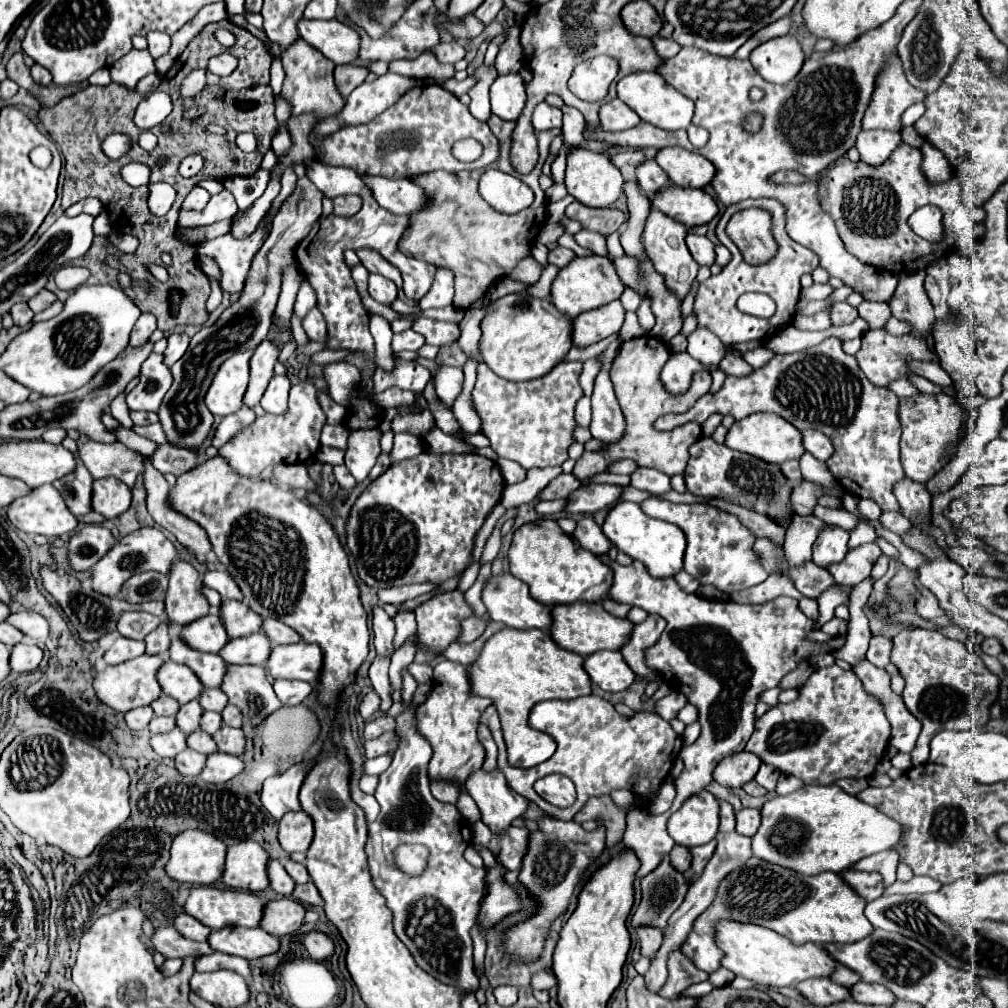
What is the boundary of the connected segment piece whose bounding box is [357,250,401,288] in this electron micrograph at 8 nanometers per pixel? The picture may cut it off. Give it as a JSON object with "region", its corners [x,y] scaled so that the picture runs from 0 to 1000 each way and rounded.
{"region":[[[356,248],[354,254],[358,256],[358,262],[360,262],[366,270],[382,274],[382,276],[390,278],[394,286],[398,286],[398,272],[396,272],[396,268],[394,268],[392,264],[384,262],[374,250],[370,250],[370,248]]]}

